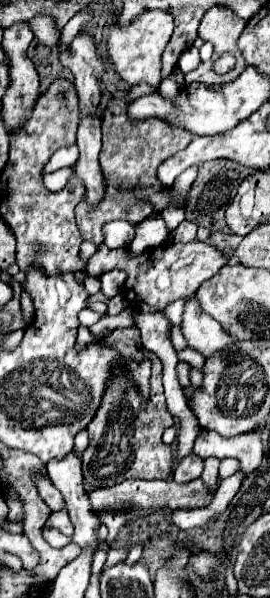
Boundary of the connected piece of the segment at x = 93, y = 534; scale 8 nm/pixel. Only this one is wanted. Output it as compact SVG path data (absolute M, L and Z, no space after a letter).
M70 452L64 460L52 460L48 462L48 476L52 478L52 484L62 492L70 522L74 526L72 542L76 542L82 550L98 550L98 526L100 520L96 518L96 512L92 510L86 490L82 486L82 470L80 470L80 458L76 458L74 452Z

